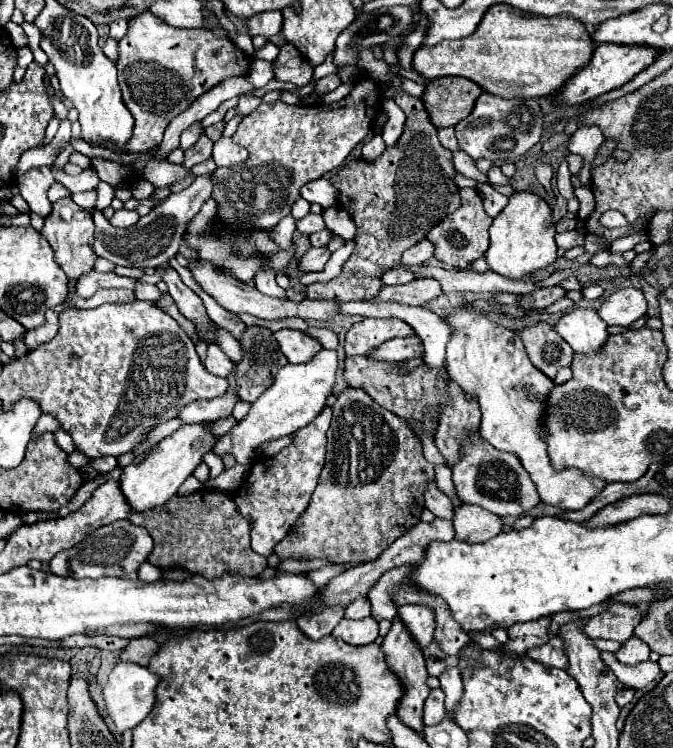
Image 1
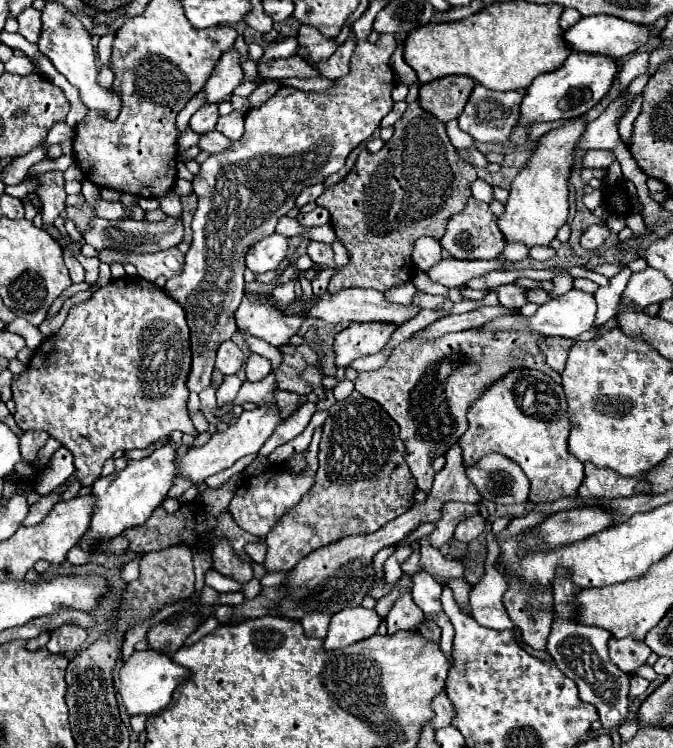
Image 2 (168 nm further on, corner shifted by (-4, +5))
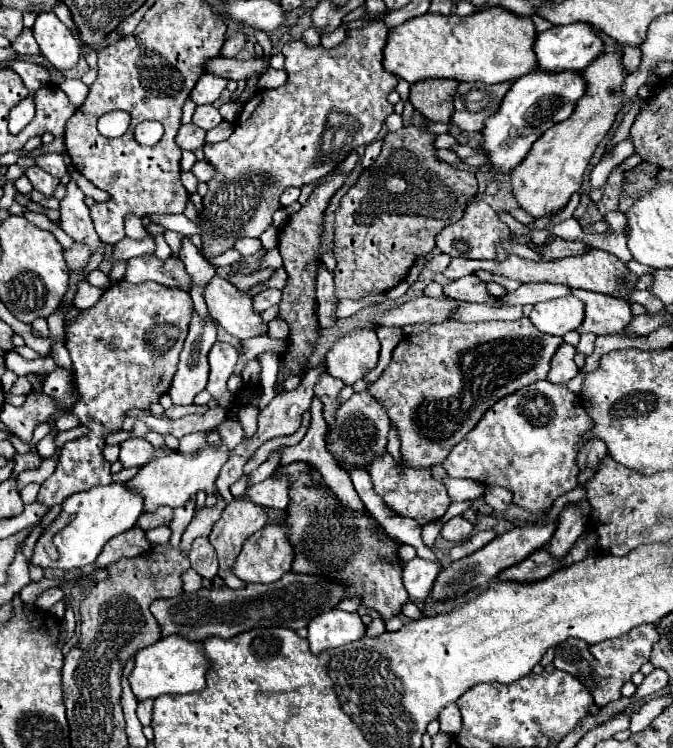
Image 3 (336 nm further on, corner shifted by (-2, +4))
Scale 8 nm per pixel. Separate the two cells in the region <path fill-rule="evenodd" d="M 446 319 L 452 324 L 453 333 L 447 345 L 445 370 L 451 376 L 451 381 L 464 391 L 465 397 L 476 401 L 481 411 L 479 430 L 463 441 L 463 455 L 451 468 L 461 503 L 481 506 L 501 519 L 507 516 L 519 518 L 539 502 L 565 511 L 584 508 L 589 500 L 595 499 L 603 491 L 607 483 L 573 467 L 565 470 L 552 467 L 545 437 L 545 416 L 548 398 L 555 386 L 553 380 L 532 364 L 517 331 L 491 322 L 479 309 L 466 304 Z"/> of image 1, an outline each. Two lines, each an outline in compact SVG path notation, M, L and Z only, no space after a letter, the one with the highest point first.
M466 304L446 319L452 324L453 333L447 345L445 370L465 397L475 400L480 407L481 422L477 430L480 437L493 448L518 457L536 486L540 502L565 511L584 508L607 483L573 467L565 470L552 467L545 437L545 416L548 398L555 386L553 380L532 364L517 331L491 322L479 309Z
M478 432L471 433L463 441L463 455L451 469L452 480L461 503L481 506L501 519L507 516L519 518L540 502L536 486L518 457L493 448Z

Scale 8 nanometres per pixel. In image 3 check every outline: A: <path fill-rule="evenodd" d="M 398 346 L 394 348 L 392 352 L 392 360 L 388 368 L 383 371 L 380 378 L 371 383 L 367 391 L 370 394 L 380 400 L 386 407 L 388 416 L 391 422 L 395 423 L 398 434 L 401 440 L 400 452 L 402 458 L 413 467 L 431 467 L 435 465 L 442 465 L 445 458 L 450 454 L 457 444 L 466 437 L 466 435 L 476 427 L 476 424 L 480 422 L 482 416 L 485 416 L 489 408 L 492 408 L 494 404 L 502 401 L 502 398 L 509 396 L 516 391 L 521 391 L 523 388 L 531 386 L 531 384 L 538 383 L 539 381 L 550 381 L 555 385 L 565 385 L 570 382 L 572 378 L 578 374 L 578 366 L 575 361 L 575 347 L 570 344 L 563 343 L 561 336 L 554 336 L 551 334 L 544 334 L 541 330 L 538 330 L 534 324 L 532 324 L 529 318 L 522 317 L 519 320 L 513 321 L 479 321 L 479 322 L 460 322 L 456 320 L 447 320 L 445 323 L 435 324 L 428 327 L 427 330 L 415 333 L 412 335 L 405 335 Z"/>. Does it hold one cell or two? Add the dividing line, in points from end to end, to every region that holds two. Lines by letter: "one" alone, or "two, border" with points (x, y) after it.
A: two, border (563, 343), (552, 356), (546, 379)

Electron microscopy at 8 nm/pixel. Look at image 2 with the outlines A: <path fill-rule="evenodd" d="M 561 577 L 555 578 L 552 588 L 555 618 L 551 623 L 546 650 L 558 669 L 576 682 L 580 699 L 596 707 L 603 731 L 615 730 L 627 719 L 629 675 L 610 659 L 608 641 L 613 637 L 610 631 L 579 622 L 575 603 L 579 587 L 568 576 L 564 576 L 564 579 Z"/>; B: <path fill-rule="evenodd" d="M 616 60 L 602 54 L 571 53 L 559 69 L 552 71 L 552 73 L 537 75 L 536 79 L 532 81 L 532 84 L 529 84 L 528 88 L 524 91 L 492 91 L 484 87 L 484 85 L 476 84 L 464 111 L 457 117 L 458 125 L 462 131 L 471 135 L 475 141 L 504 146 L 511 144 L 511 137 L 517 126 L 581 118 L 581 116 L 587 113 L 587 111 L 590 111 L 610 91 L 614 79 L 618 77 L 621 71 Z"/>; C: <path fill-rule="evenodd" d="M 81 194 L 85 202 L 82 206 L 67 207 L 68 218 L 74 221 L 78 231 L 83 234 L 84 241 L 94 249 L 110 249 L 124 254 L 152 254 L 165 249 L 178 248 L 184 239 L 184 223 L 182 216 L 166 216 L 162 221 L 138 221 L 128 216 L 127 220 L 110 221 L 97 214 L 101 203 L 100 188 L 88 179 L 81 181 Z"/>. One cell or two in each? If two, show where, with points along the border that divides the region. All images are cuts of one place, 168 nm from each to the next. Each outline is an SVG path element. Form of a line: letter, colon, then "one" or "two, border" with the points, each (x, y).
A: one
B: two, border (524, 91), (522, 101), (519, 104), (519, 125)
C: two, border (85, 202), (88, 204), (91, 216), (84, 234)

